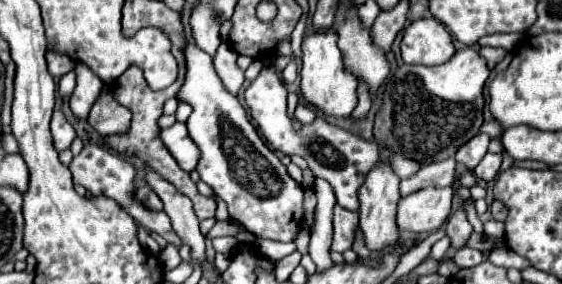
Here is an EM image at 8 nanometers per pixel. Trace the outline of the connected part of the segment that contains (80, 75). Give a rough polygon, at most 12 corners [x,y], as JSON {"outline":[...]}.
{"outline":[[77,62],[77,86],[69,106],[75,118],[87,120],[105,84],[89,66]]}

